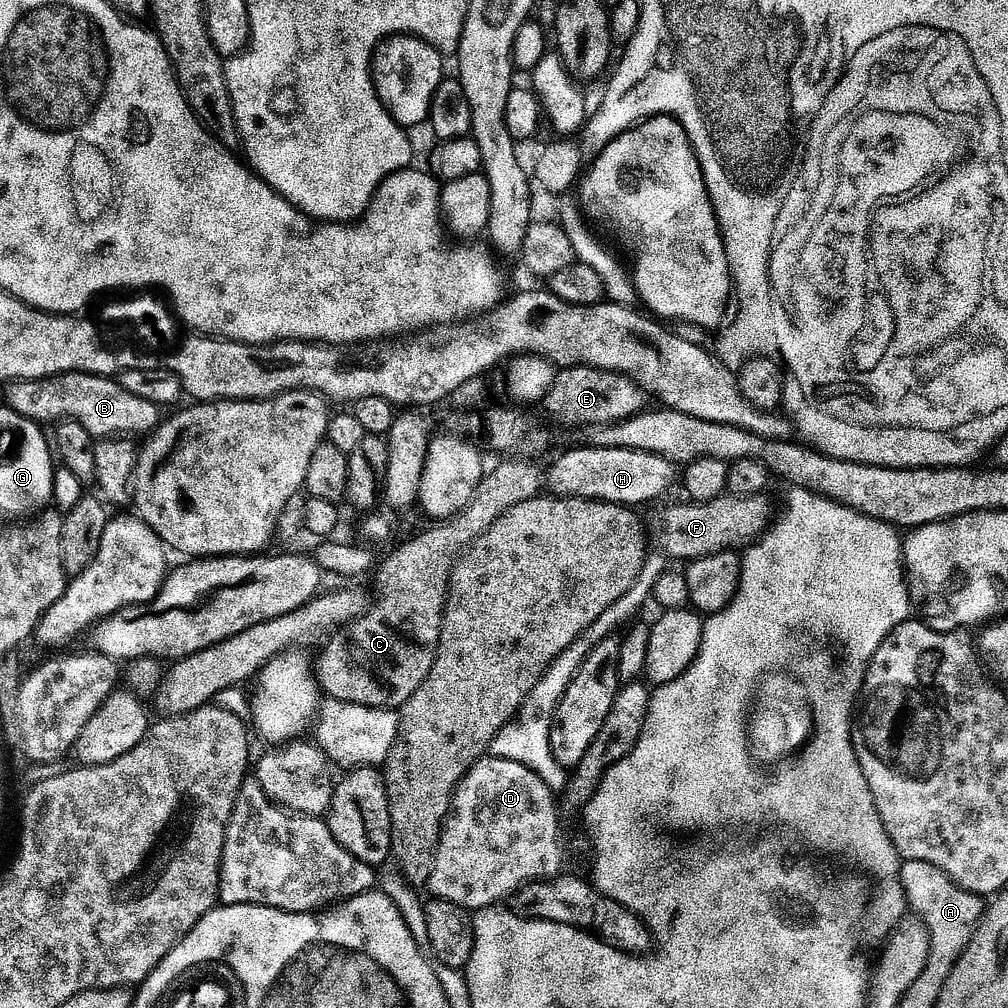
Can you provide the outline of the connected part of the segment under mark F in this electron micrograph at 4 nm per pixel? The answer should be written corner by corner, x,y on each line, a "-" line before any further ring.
725,494
705,504
693,504
691,502
676,504
673,508
666,509
664,517
660,520
659,551
663,552
669,561
684,560
683,562
691,562
693,560
701,560
707,556
713,556
719,552
747,549
761,539
773,523
772,504
768,499
767,495
763,495
739,500

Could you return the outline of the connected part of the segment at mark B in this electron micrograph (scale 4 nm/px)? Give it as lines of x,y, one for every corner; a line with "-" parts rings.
64,372
44,380
21,380
7,385
7,407
27,420
45,422
73,421
80,424
92,438
128,438
131,432
151,433
162,422
161,405
138,398
121,386
119,379
92,376
88,372

